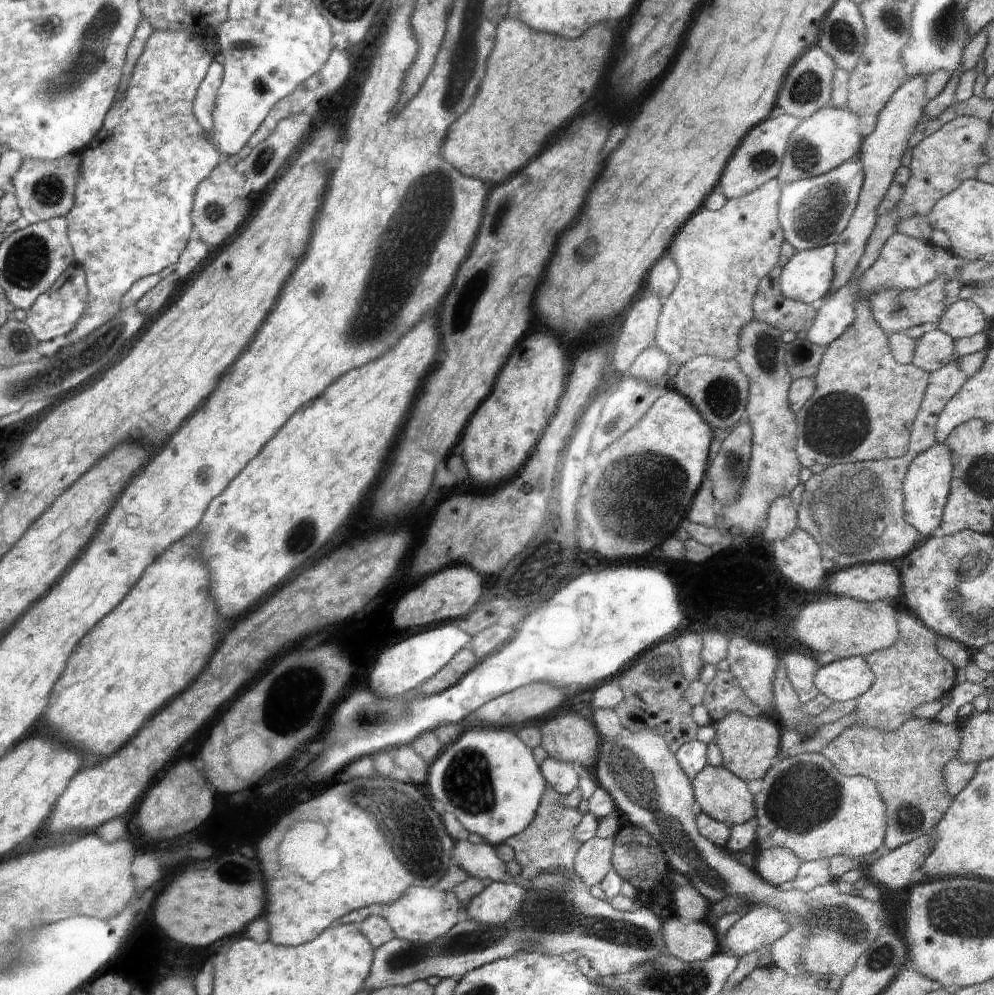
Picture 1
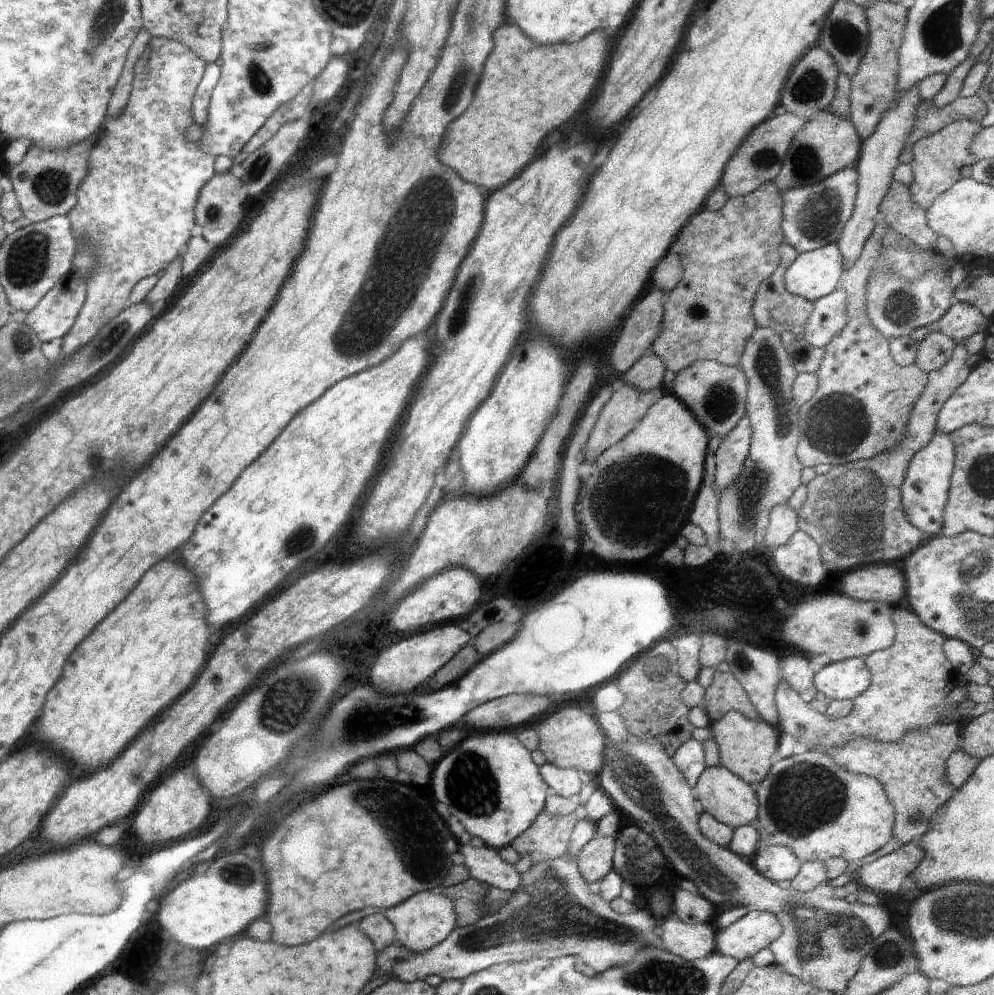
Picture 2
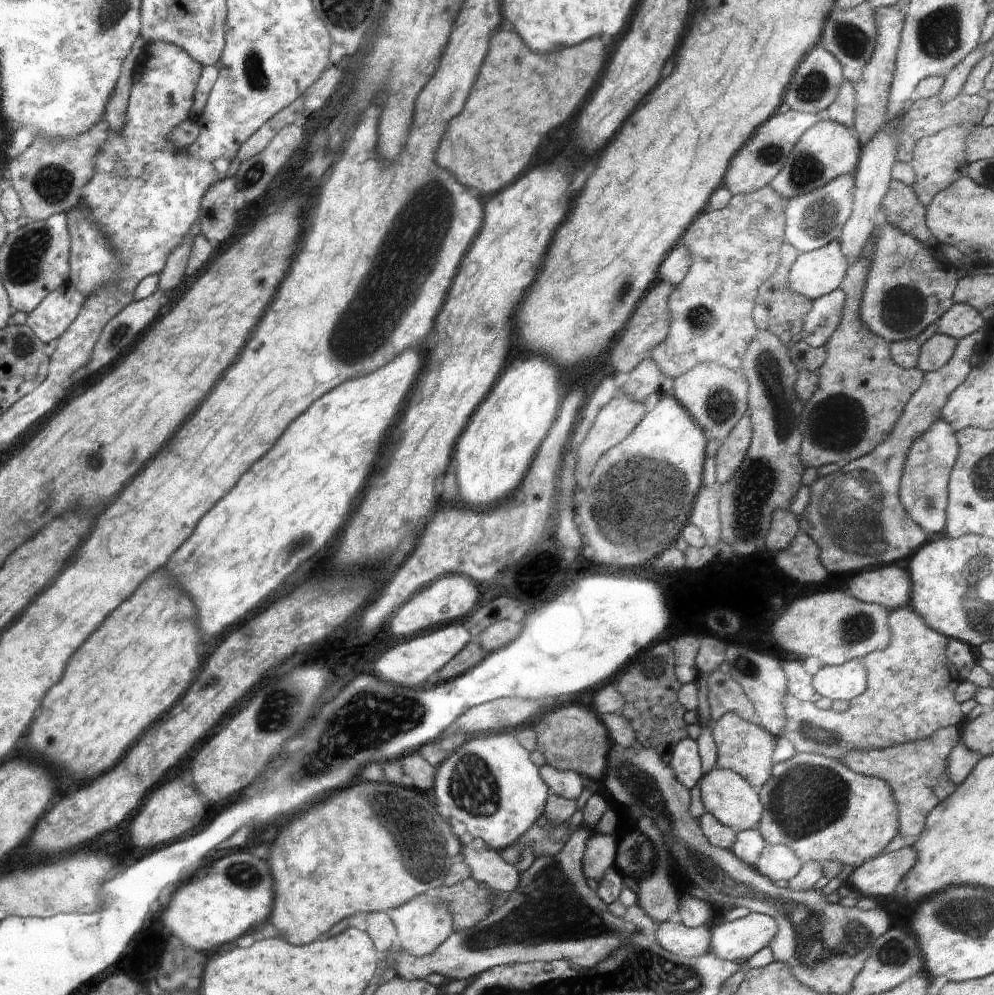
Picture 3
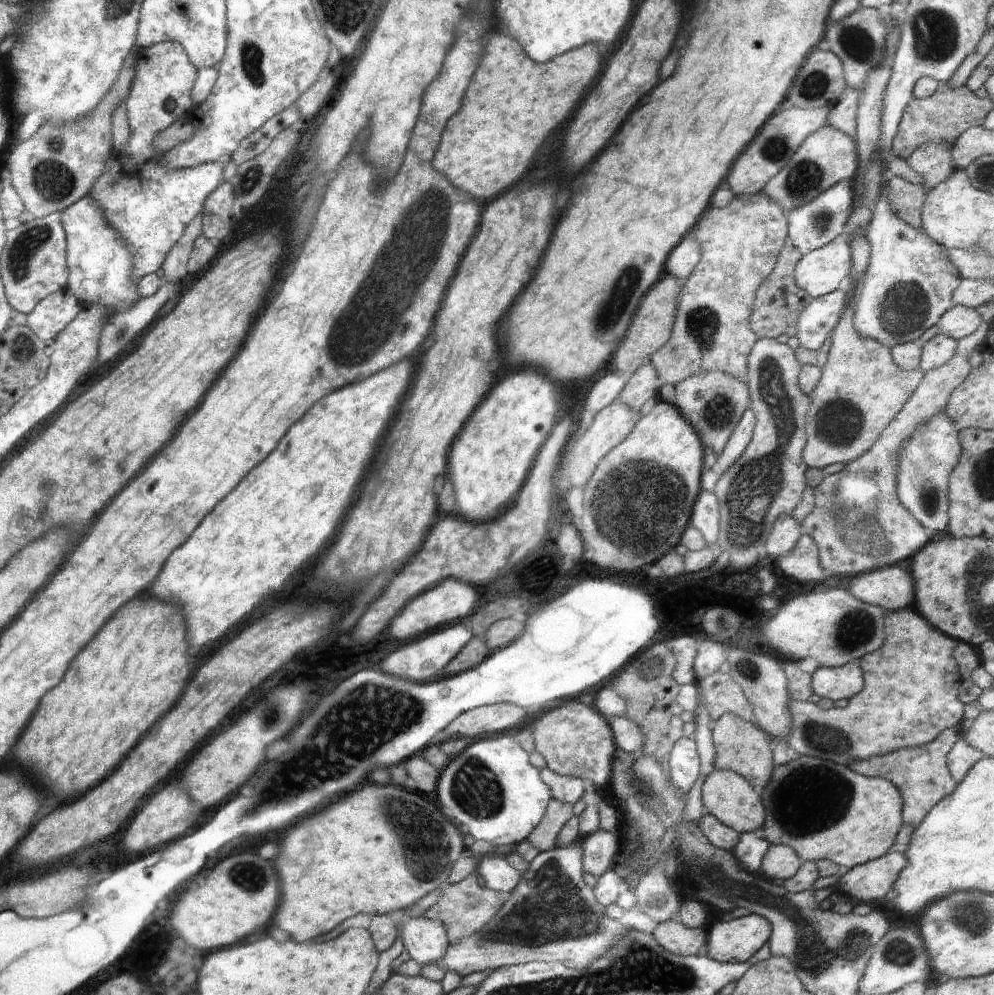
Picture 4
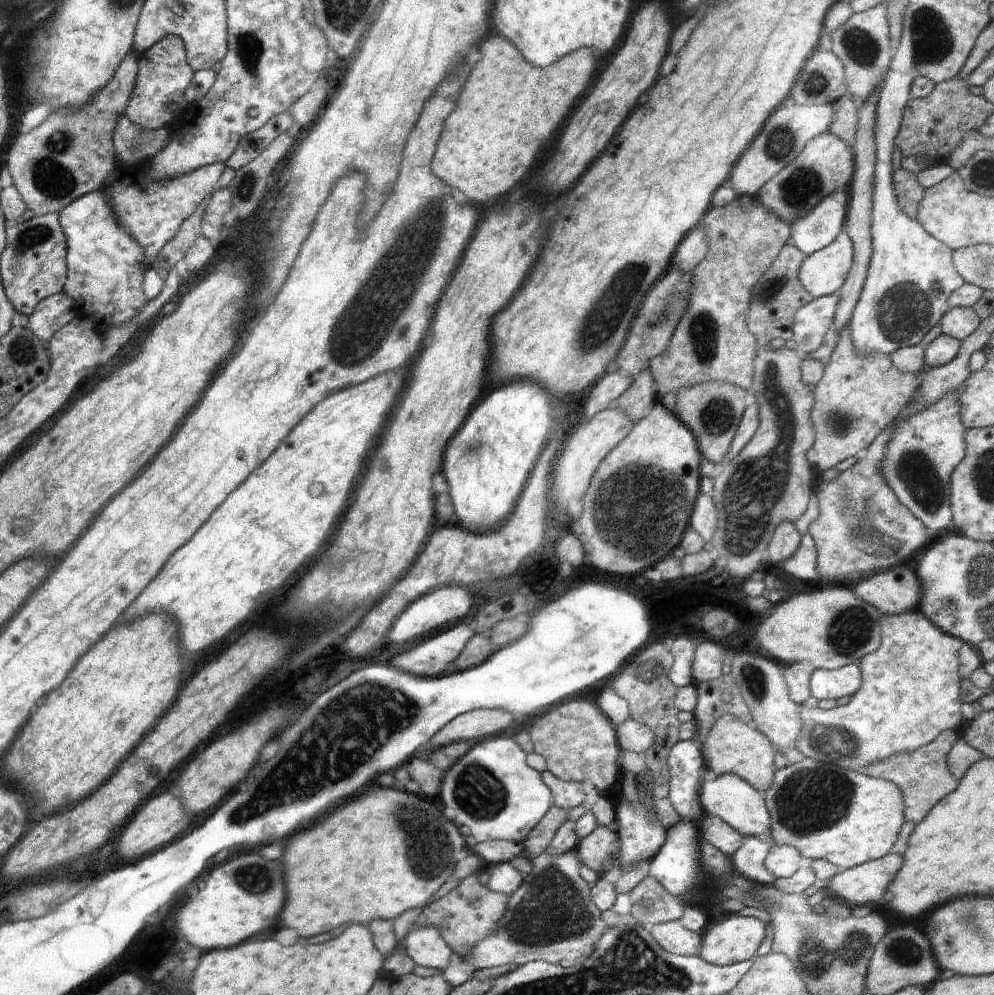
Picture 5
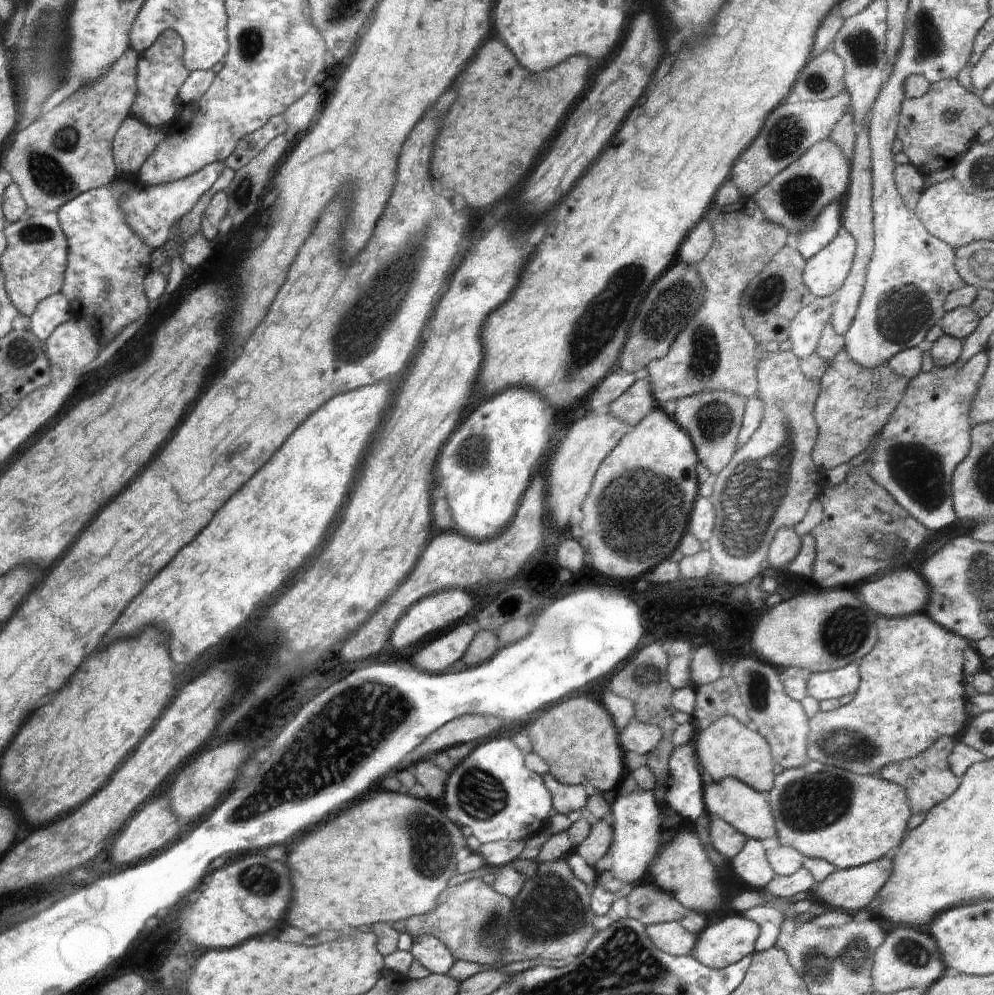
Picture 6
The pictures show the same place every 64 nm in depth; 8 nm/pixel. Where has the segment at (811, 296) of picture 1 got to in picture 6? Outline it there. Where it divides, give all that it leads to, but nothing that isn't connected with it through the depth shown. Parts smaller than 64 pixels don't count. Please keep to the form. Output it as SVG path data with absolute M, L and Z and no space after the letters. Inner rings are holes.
M844 227L834 240L806 261L803 281L815 297L835 296L848 280L857 252L857 241Z

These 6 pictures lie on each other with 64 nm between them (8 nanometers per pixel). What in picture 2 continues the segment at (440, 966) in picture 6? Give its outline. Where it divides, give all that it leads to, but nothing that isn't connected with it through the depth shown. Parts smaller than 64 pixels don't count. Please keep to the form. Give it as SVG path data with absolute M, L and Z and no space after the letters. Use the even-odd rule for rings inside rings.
M420 891L414 893L408 900L400 905L383 910L389 921L397 929L396 942L404 945L408 950L418 951L432 949L444 941L458 923L456 903L443 891Z

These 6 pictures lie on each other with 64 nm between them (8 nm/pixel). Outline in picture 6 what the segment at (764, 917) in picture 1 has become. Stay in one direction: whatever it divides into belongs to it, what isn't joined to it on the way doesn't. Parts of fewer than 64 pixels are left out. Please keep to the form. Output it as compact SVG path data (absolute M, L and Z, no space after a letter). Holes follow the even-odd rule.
M734 914L709 925L697 935L692 957L710 968L724 969L752 956L760 925L743 914Z

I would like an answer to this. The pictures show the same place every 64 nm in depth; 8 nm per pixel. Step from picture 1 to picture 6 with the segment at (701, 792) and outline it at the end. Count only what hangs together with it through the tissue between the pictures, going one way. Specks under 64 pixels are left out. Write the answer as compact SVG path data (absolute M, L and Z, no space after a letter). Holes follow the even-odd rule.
M726 777L722 781L704 785L703 796L708 818L718 817L725 820L748 839L761 841L777 836L776 818L770 806L768 793L757 791L737 778Z

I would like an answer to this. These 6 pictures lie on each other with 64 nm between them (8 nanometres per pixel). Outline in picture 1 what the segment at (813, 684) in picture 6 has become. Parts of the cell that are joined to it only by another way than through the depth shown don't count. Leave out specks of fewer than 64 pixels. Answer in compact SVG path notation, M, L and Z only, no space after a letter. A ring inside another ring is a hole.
M861 656L841 658L818 669L816 685L832 701L852 700L872 686L875 674L870 667Z

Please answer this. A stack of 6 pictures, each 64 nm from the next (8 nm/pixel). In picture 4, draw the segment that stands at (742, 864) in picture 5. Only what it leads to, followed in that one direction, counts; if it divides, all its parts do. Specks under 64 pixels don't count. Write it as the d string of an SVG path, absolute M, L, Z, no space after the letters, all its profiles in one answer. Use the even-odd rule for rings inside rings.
M742 833L733 852L736 861L749 873L761 874L761 864L771 845L761 833Z

